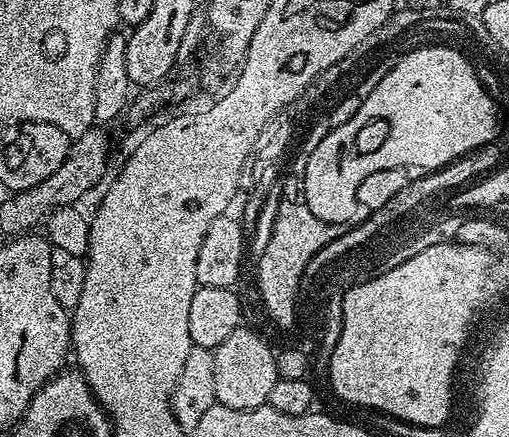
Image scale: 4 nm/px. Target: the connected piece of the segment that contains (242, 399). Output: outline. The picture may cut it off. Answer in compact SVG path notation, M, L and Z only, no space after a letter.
M239 327L213 349L216 367L216 402L233 409L258 409L269 402L272 387L277 383L278 362L275 350L258 333Z

